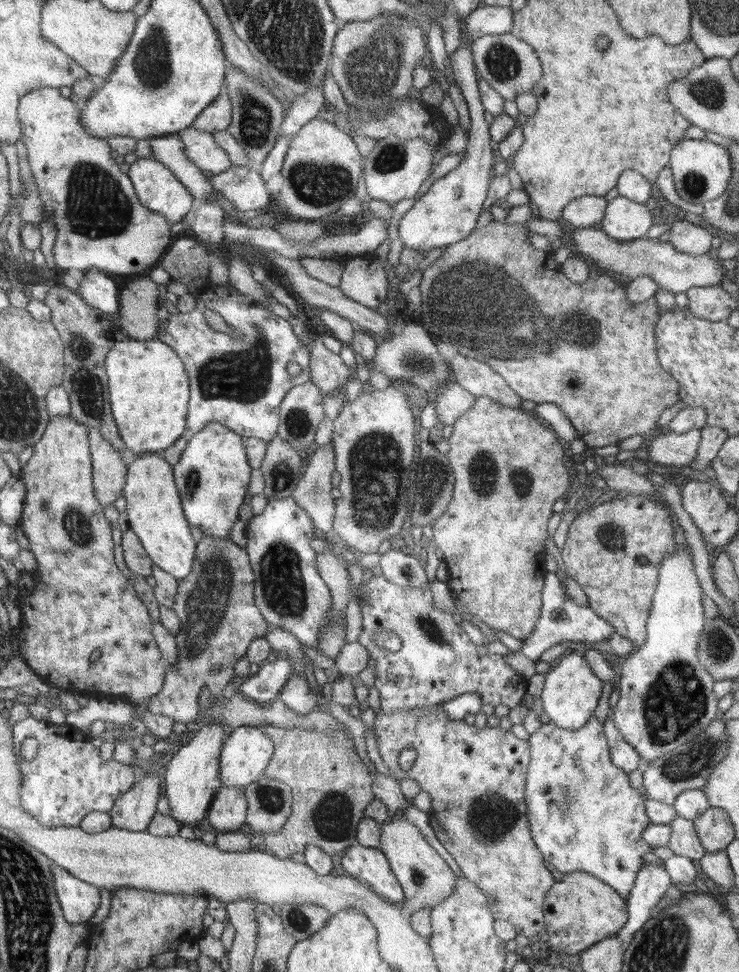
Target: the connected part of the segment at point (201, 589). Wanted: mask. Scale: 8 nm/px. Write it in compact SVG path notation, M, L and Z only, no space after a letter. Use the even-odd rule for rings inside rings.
M202 536L195 548L192 572L186 578L178 580L175 604L171 608L180 621L180 632L175 636L178 647L177 663L168 665L161 691L151 696L141 709L147 709L151 714L169 716L175 722L186 724L194 721L199 713L199 694L204 686L214 699L222 699L222 690L236 676L234 664L245 656L252 641L265 637L270 625L256 606L253 582L253 571L246 549L234 544L229 537L212 539Z

